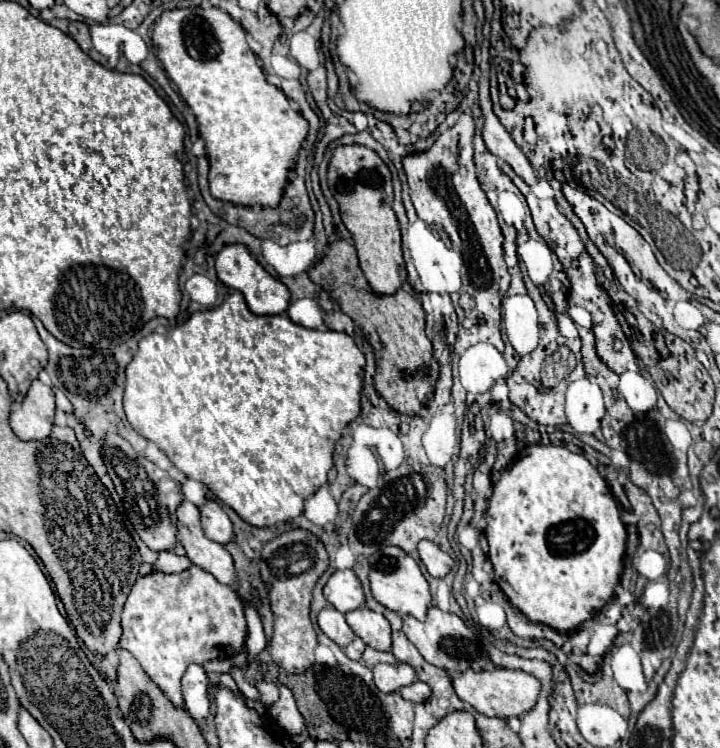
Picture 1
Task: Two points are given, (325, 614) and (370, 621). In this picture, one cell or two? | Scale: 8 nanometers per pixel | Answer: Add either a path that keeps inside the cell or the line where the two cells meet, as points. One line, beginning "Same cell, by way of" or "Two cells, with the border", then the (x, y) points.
Two cells, with the border (344, 613), (347, 624), (349, 624), (349, 626), (353, 629), (353, 632), (355, 632), (356, 637)

